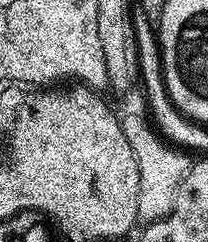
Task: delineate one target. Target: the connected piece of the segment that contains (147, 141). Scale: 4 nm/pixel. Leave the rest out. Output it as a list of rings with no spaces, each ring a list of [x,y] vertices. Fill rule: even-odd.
[[[141,110],[130,111],[121,116],[121,130],[128,140],[132,153],[136,156],[137,166],[140,172],[140,194],[137,199],[138,217],[141,222],[149,223],[166,217],[175,199],[180,182],[190,170],[191,156],[168,144],[149,123],[147,114]]]

